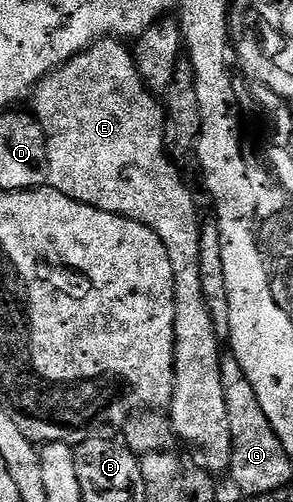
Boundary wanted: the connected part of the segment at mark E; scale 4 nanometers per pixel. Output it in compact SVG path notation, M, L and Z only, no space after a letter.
M100 39L84 53L78 53L42 77L33 90L33 116L47 136L50 188L74 201L133 219L152 229L161 243L165 243L175 280L175 382L169 420L180 442L187 444L188 441L203 456L203 468L222 475L231 468L233 436L230 435L228 408L221 383L221 339L215 334L213 319L205 303L205 291L201 291L201 216L195 206L195 197L187 190L166 145L164 108L144 87L132 50L123 45L126 44L119 39Z

